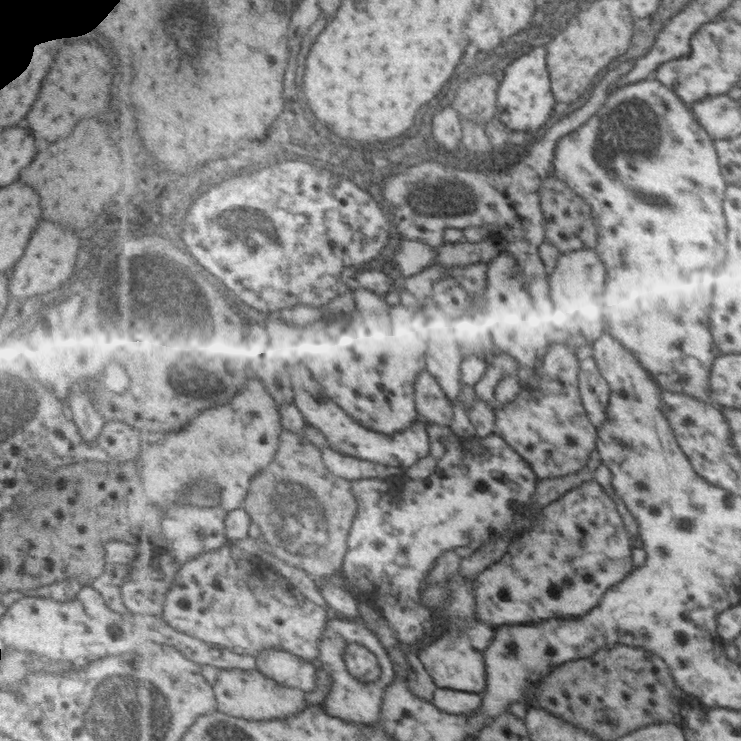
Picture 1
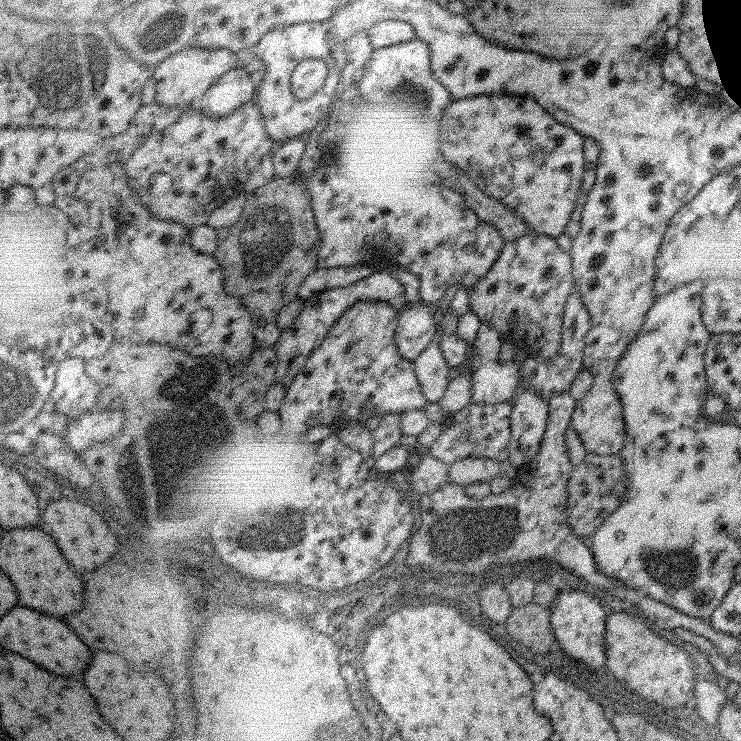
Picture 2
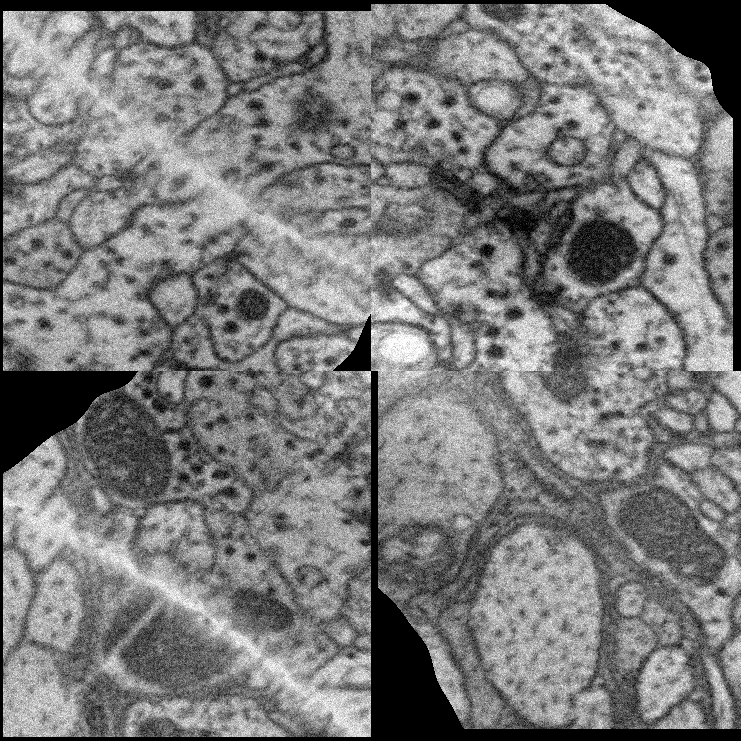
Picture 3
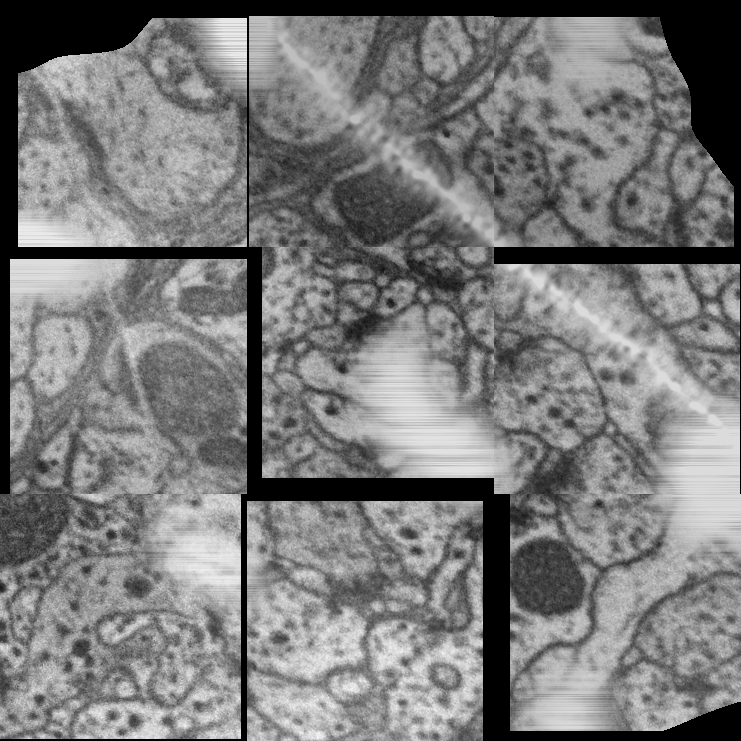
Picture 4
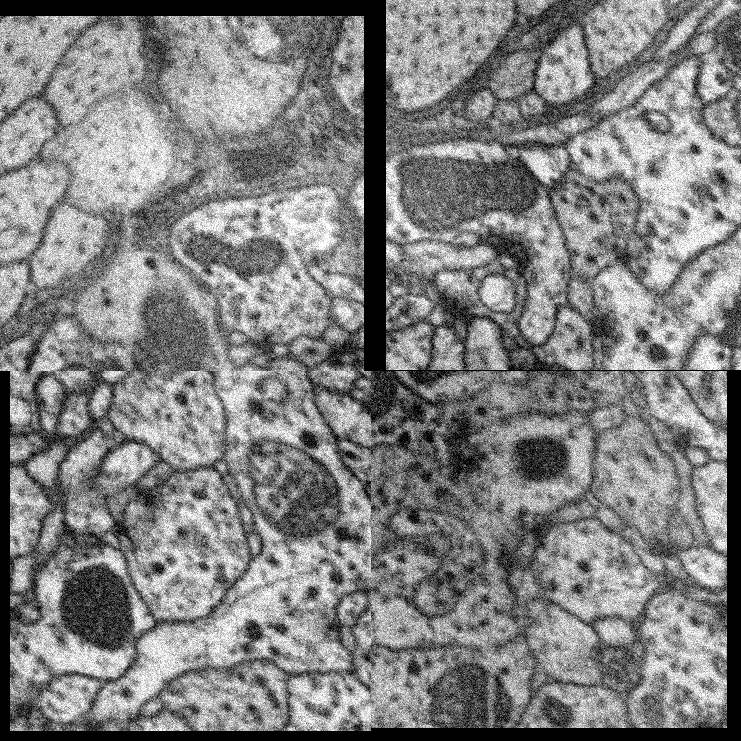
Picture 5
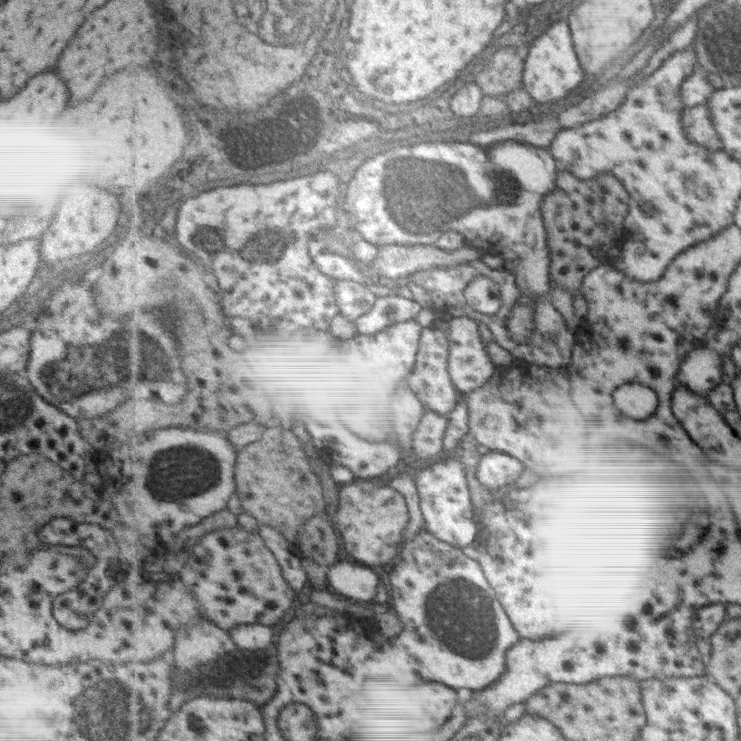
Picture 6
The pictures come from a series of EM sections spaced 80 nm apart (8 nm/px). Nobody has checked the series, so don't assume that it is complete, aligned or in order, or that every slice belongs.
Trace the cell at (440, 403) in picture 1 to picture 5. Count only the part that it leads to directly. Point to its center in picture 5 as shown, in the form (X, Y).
(52, 393)

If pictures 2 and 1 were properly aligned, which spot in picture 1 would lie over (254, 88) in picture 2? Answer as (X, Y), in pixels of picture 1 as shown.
(309, 666)

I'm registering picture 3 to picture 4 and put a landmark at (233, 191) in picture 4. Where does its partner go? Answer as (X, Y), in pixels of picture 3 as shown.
(505, 464)

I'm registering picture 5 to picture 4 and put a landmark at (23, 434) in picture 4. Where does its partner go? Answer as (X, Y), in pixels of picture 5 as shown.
(3, 321)

